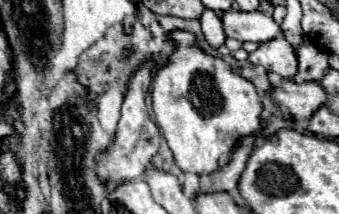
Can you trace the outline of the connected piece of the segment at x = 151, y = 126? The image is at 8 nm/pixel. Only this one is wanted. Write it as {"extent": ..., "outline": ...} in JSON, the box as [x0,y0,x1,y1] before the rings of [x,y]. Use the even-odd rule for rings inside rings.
{"extent":[94,60,160,182],"outline":[[[144,60],[128,82],[126,98],[122,104],[122,116],[118,120],[114,142],[96,156],[94,172],[100,182],[132,182],[142,178],[144,170],[150,166],[152,156],[158,152],[160,132],[158,132],[158,126],[150,120],[146,112],[146,102],[144,102],[148,94],[148,86],[150,86],[150,70],[154,68],[154,64],[156,64],[154,60]]]}

